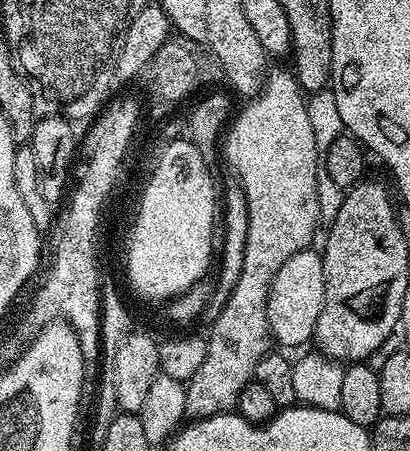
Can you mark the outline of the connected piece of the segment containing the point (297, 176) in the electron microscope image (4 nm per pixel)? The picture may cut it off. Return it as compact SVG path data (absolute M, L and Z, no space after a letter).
M271 68L266 75L266 83L263 85L257 97L249 98L245 102L246 105L236 116L229 122L228 128L224 133L224 145L226 141L226 161L231 165L233 176L237 177L242 185L242 190L246 196L246 206L248 207L248 235L246 236L246 246L244 247L244 259L242 260L241 269L237 270L230 293L226 297L226 306L218 313L218 318L211 327L209 337L206 343L208 347L208 355L204 355L204 364L201 365L200 371L196 371L196 375L192 375L190 381L185 382L186 387L186 411L191 418L201 419L211 417L213 413L229 413L237 406L238 396L244 391L244 387L251 384L254 368L256 363L265 355L271 352L272 338L270 328L268 327L268 311L266 304L268 303L268 291L272 287L272 279L276 279L276 271L280 271L280 267L284 267L284 263L288 263L288 259L292 259L292 255L296 255L300 251L311 248L310 240L314 237L314 232L320 226L319 207L317 205L317 177L320 174L320 150L316 143L316 135L312 131L312 123L308 120L308 107L306 106L306 97L301 85L298 84L298 78L294 76L289 68L274 69Z

